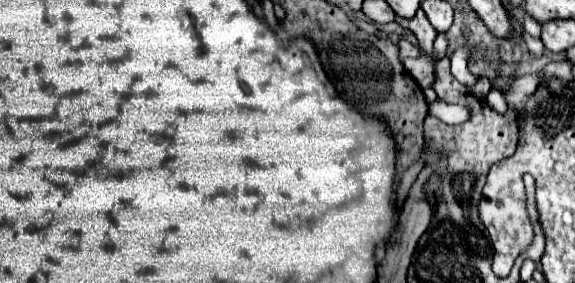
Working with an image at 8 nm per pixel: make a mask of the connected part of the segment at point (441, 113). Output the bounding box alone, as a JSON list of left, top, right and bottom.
[430,101,470,125]

